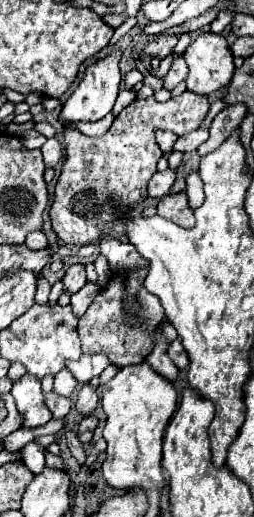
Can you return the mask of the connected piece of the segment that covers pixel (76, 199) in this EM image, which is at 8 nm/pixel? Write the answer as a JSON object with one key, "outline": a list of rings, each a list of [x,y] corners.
{"outline":[[[184,91],[182,95],[172,97],[164,103],[158,103],[154,97],[134,99],[128,107],[124,107],[120,111],[120,115],[114,119],[110,131],[104,133],[102,137],[86,137],[76,129],[64,129],[66,161],[62,165],[62,173],[56,183],[54,201],[50,205],[50,221],[52,221],[52,229],[56,231],[58,239],[68,245],[86,245],[86,243],[98,241],[98,237],[104,237],[114,225],[122,223],[120,219],[114,219],[114,215],[110,215],[110,197],[108,195],[110,195],[110,191],[114,191],[114,195],[118,195],[118,203],[122,203],[126,207],[126,211],[130,211],[136,203],[140,203],[148,197],[146,183],[156,173],[156,163],[164,155],[154,139],[154,131],[166,129],[176,135],[190,133],[200,127],[200,123],[204,121],[204,117],[208,113],[208,107],[210,105],[204,95],[194,95],[190,91]]]}

